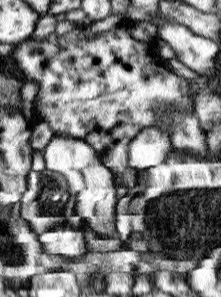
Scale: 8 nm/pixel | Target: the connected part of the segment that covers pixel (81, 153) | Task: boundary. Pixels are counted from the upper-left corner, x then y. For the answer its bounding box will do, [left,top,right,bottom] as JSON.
[42,136,119,239]

